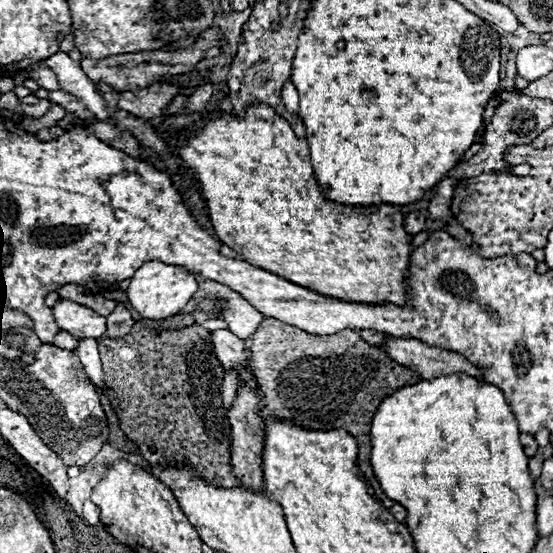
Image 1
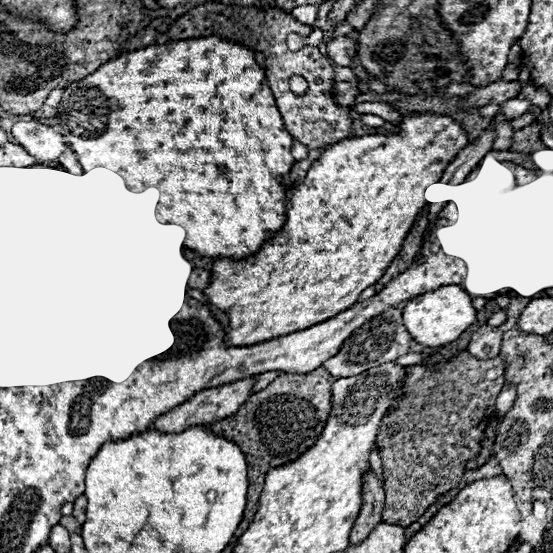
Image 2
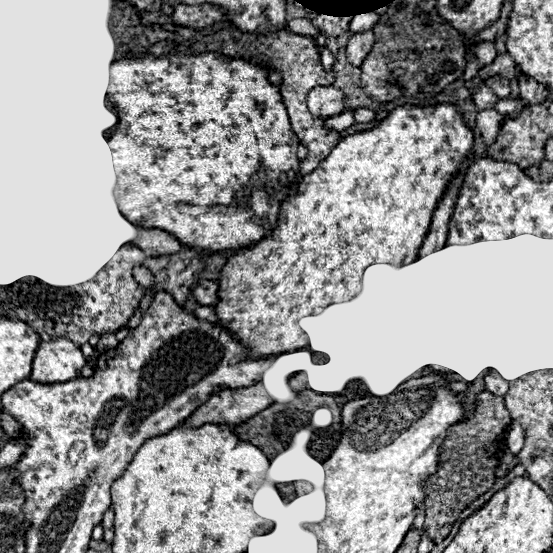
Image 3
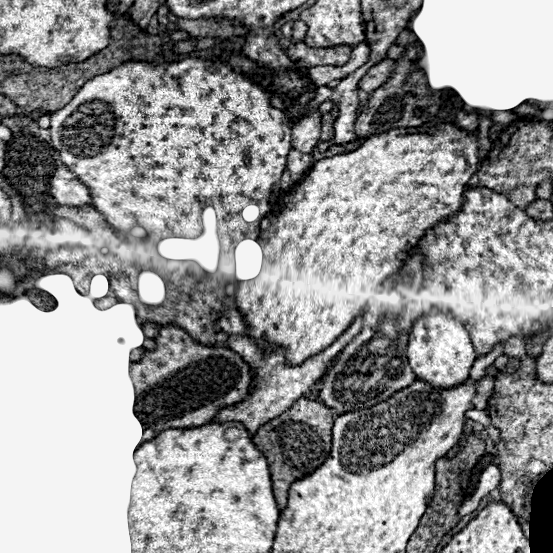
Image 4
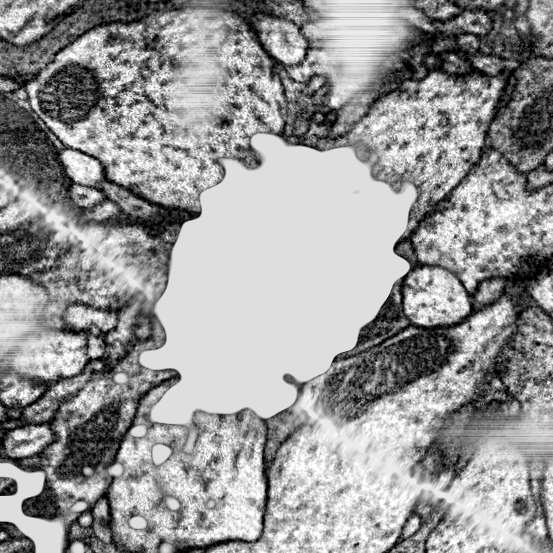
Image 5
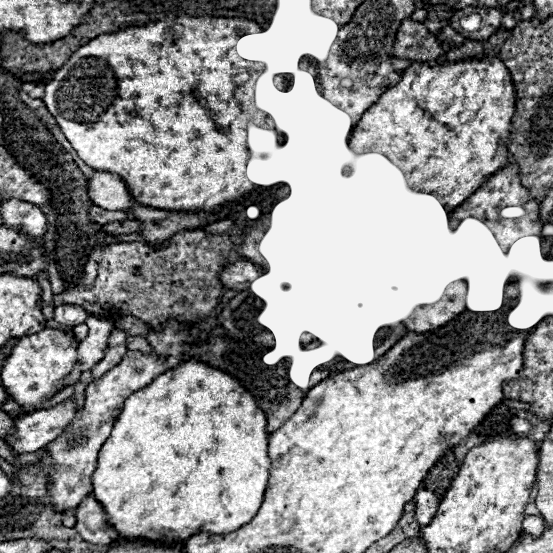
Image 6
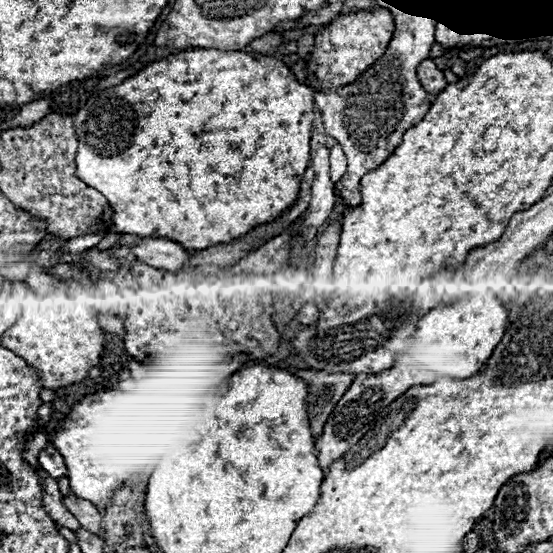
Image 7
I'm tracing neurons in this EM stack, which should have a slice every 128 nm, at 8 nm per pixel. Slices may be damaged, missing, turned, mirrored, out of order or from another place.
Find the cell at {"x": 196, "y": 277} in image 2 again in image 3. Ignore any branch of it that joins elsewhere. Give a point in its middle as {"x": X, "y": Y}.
{"x": 206, "y": 293}

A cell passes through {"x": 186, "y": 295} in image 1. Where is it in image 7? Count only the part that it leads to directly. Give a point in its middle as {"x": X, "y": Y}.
{"x": 455, "y": 341}

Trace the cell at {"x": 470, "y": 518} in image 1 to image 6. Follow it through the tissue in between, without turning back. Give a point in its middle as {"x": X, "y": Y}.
{"x": 189, "y": 455}

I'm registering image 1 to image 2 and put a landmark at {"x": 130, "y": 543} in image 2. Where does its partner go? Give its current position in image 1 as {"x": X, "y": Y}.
{"x": 477, "y": 479}

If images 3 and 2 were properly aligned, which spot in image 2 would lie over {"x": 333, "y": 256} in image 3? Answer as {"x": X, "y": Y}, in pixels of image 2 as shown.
{"x": 331, "y": 247}

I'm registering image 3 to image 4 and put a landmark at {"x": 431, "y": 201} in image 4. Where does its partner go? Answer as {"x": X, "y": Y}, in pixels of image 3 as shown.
{"x": 447, "y": 179}

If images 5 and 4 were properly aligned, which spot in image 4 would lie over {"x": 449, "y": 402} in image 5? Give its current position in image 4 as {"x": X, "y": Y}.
{"x": 452, "y": 449}

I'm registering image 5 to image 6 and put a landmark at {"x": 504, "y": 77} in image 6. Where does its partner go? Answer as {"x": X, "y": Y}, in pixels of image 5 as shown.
{"x": 505, "y": 70}

